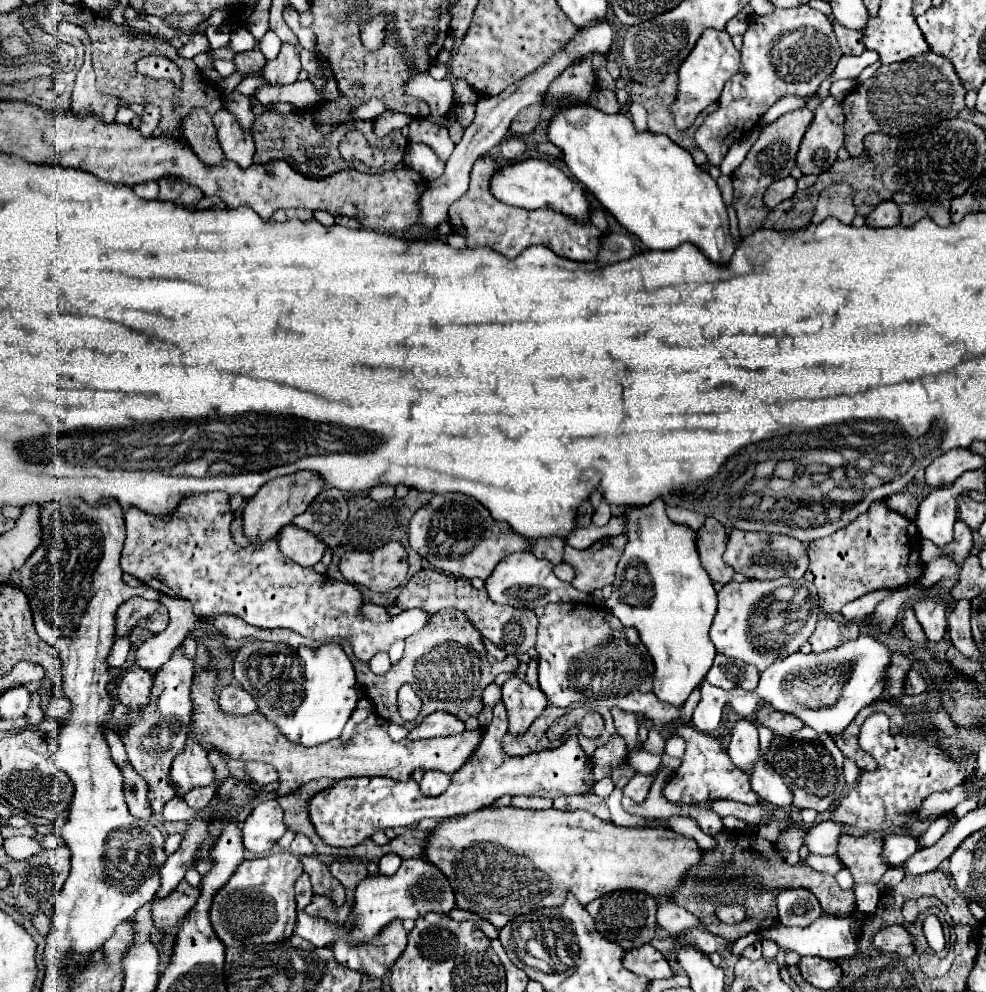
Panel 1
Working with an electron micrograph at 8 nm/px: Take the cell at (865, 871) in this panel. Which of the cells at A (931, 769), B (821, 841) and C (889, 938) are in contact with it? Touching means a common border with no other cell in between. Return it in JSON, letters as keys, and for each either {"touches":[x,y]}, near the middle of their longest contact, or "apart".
{"A":{"touches":[862,835]},"B":{"touches":[837,842]},"C":"apart"}

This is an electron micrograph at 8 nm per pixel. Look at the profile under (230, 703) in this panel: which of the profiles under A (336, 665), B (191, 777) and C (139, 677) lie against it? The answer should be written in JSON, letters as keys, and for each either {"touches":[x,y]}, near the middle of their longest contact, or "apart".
{"A":{"touches":[248,693]},"B":"apart","C":"apart"}

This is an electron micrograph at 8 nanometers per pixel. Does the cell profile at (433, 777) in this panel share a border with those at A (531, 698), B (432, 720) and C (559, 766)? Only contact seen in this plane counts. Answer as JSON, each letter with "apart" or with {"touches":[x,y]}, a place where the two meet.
{"A":"apart","B":"apart","C":{"touches":[437,795]}}

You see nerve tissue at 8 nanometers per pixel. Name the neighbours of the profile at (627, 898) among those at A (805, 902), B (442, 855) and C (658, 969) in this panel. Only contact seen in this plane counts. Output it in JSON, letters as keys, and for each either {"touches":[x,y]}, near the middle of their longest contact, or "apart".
{"A":"apart","B":{"touches":[624,889]},"C":{"touches":[637,945]}}

